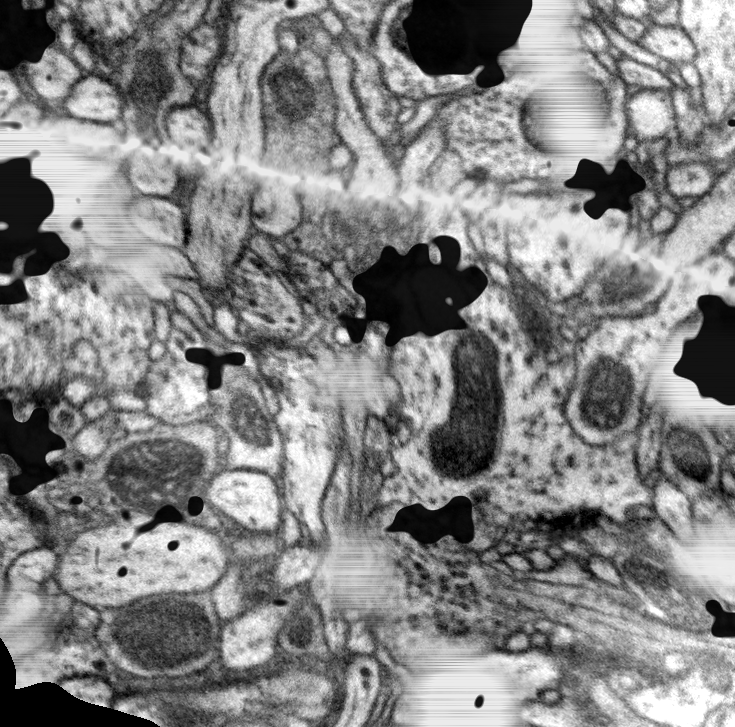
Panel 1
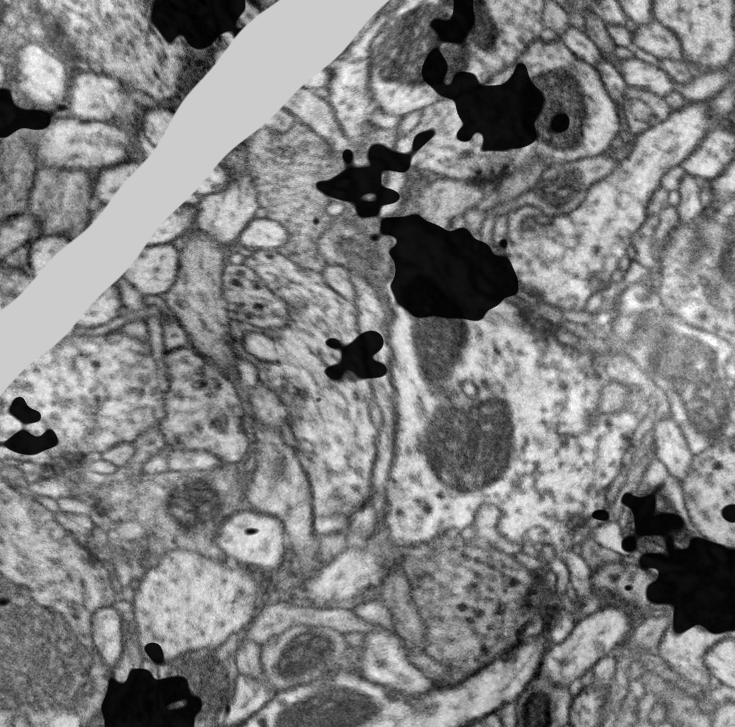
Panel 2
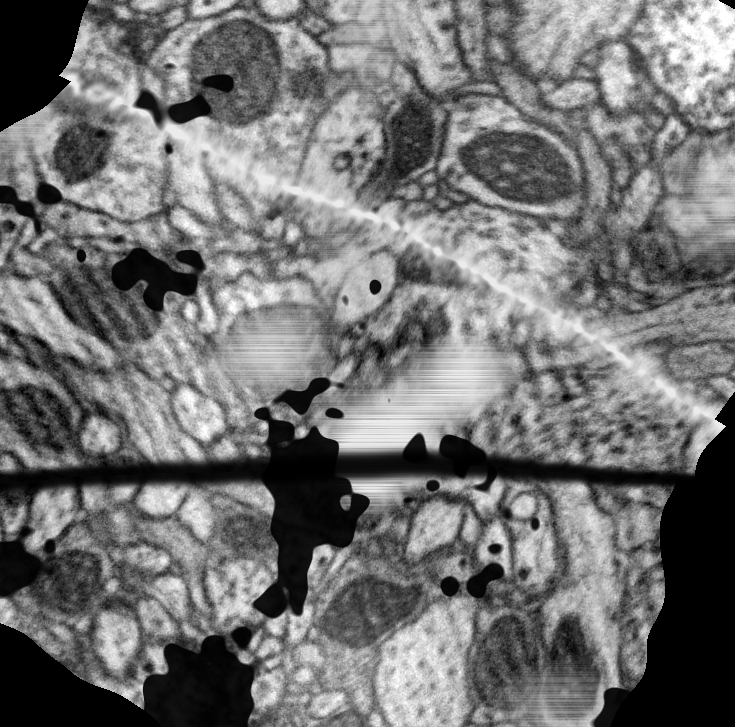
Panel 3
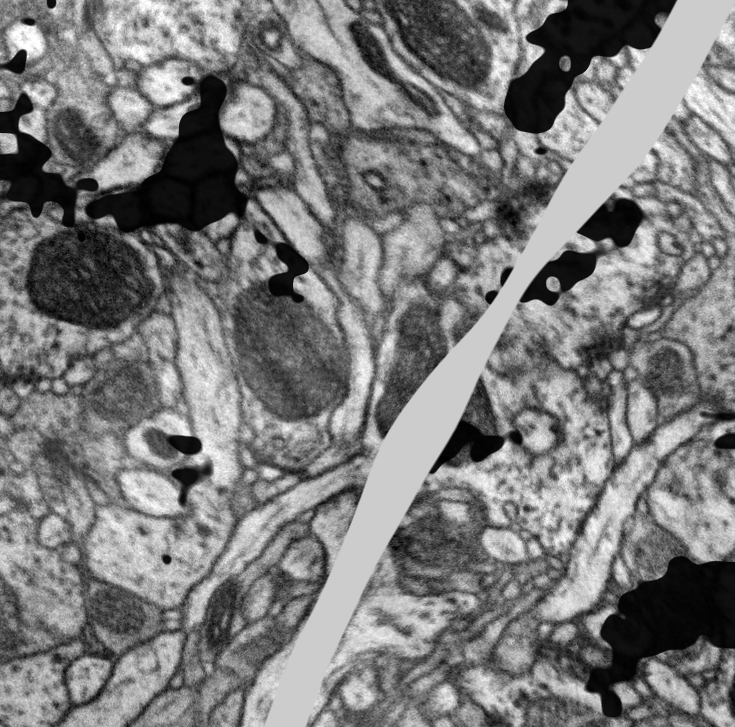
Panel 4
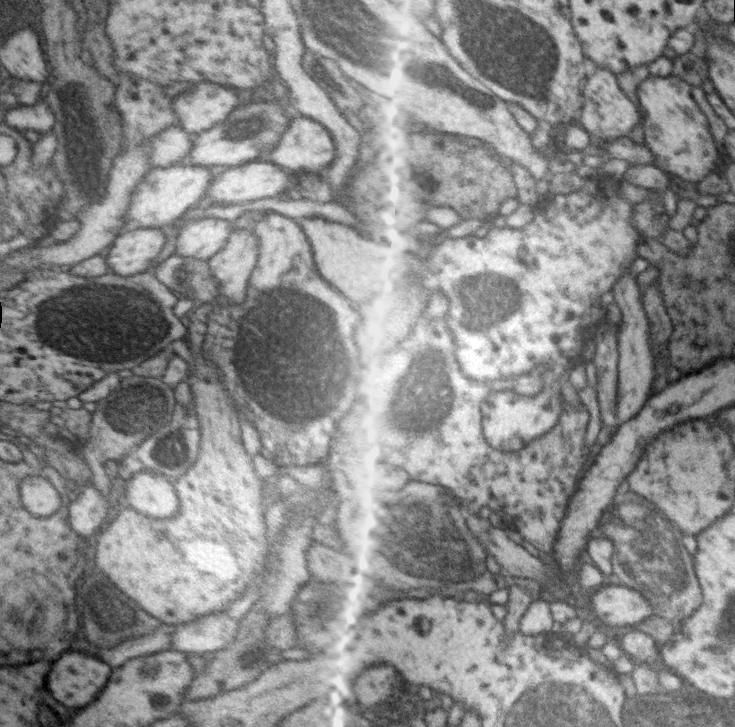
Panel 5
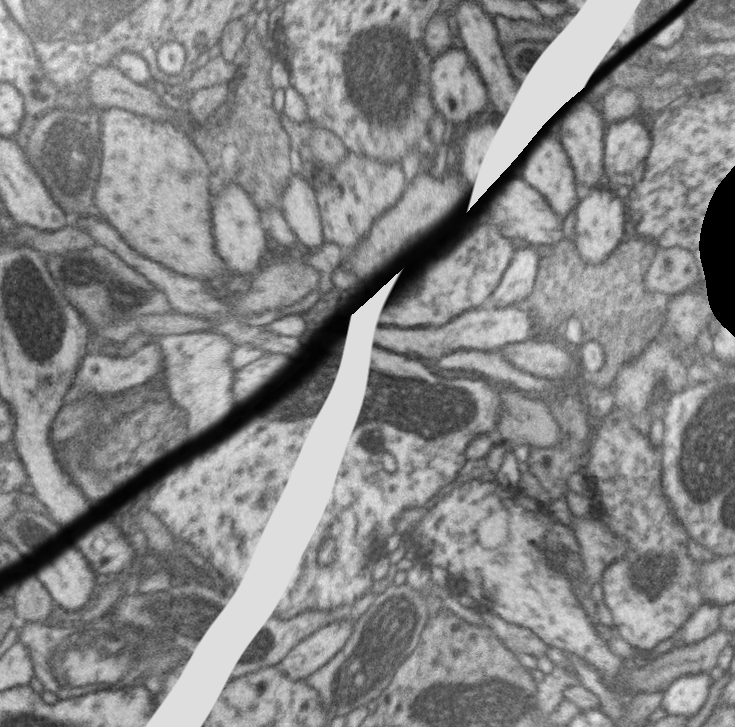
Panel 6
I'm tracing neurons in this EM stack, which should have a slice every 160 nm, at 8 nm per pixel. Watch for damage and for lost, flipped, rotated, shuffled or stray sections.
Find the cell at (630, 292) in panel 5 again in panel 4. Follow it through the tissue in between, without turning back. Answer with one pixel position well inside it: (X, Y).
(642, 411)

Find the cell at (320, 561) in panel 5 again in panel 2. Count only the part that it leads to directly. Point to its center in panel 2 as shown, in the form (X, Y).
(385, 662)

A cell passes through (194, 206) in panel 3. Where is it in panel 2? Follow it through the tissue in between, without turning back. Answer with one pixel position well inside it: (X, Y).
(529, 441)

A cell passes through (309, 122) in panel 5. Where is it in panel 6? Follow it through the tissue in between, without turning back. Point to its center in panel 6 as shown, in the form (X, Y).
(599, 221)

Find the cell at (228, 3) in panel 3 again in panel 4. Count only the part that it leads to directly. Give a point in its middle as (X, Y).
(709, 142)

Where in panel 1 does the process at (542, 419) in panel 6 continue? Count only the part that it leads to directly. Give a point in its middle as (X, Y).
(447, 171)

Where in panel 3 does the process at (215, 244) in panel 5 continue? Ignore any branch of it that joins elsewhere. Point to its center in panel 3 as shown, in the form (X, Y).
(163, 491)

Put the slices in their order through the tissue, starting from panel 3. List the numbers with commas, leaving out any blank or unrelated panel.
3, 1, 2, 6, 4, 5

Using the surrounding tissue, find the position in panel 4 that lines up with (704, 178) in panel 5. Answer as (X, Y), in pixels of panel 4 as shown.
(722, 220)

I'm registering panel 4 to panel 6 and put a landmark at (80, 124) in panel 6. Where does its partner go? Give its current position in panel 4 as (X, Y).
(102, 606)

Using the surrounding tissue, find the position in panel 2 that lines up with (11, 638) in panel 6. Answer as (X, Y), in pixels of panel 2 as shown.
(691, 659)

